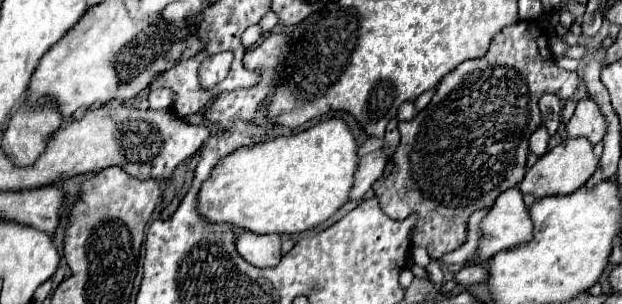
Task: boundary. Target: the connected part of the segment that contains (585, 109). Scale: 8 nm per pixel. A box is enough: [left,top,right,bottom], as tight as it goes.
[567,98,605,145]

